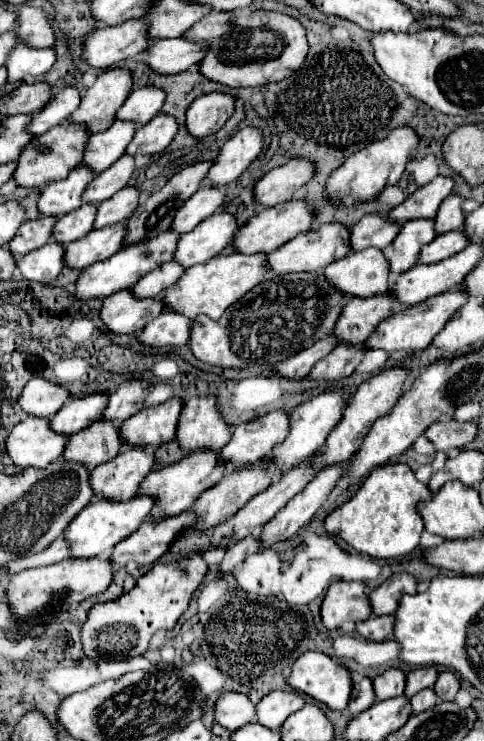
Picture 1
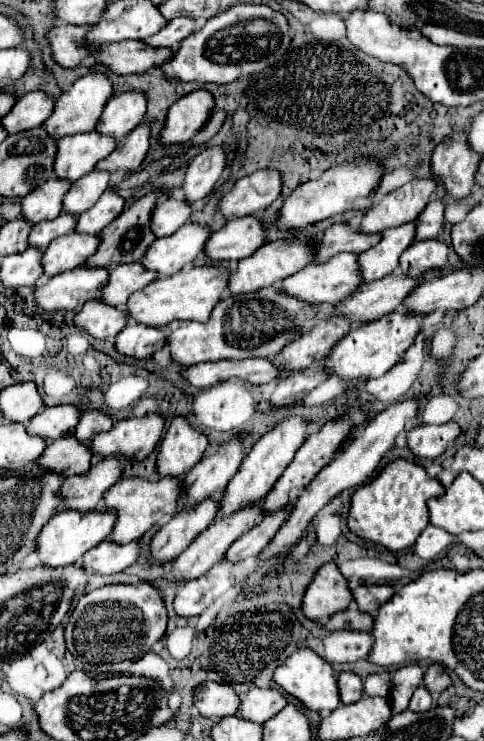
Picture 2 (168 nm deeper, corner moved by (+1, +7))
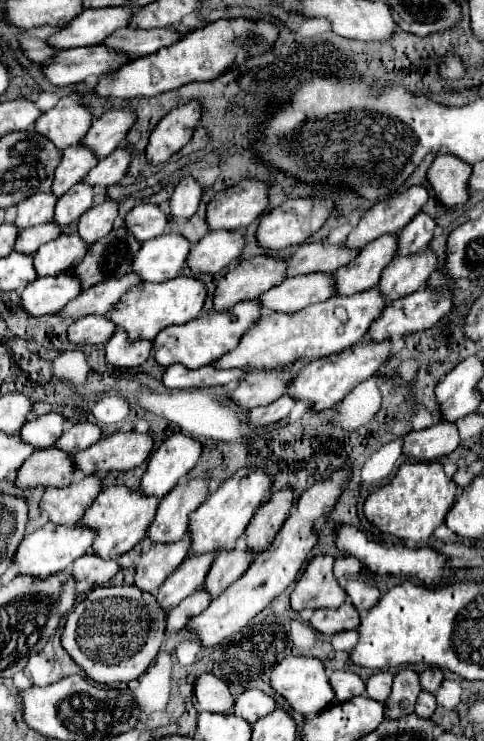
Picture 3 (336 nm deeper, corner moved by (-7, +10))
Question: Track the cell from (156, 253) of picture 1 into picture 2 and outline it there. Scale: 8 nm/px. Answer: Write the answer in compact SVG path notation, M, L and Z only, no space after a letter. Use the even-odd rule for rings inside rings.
M80 265L66 273L48 279L46 285L36 289L36 303L46 311L80 309L90 299L100 299L102 285L106 285L110 271Z

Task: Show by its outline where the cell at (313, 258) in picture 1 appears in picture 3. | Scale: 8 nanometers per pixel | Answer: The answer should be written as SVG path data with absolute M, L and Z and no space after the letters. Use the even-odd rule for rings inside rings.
M256 256L240 262L234 270L226 272L214 290L214 310L232 310L238 302L256 300L286 276L286 260Z

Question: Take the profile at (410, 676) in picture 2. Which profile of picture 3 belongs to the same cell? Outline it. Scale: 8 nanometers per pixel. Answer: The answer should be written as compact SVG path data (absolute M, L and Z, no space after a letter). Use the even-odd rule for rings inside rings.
M412 670L398 672L394 676L392 692L384 702L386 718L396 720L396 718L402 718L402 716L414 712L414 702L416 702L416 696L420 690L422 688L420 688L416 672L412 672Z

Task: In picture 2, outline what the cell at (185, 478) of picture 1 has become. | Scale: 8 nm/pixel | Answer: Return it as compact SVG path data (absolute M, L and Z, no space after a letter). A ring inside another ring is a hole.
M130 477L130 479L118 481L112 489L108 489L108 493L102 499L104 507L118 511L118 521L110 535L112 541L130 543L134 539L140 539L164 515L176 513L182 493L184 493L184 487L182 487L182 479L178 477L160 477L156 481L150 481L144 477Z

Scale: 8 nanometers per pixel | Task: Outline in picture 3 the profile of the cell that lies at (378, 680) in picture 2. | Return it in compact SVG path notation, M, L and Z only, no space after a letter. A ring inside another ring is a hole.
M378 672L366 680L366 696L384 702L392 690L392 674L390 672Z

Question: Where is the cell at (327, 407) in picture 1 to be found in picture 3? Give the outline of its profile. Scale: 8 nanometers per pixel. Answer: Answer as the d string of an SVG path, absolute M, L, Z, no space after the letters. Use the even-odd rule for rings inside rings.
M242 468L230 480L220 484L220 488L216 492L212 492L202 502L202 506L198 506L198 510L194 510L194 514L190 514L188 534L190 534L192 544L190 544L188 554L198 556L198 554L206 554L206 552L218 554L222 550L234 550L236 540L246 530L250 518L254 516L254 512L260 504L260 500L268 494L270 484L272 484L272 478L266 472L254 470L254 468ZM194 546L198 550L194 550Z

